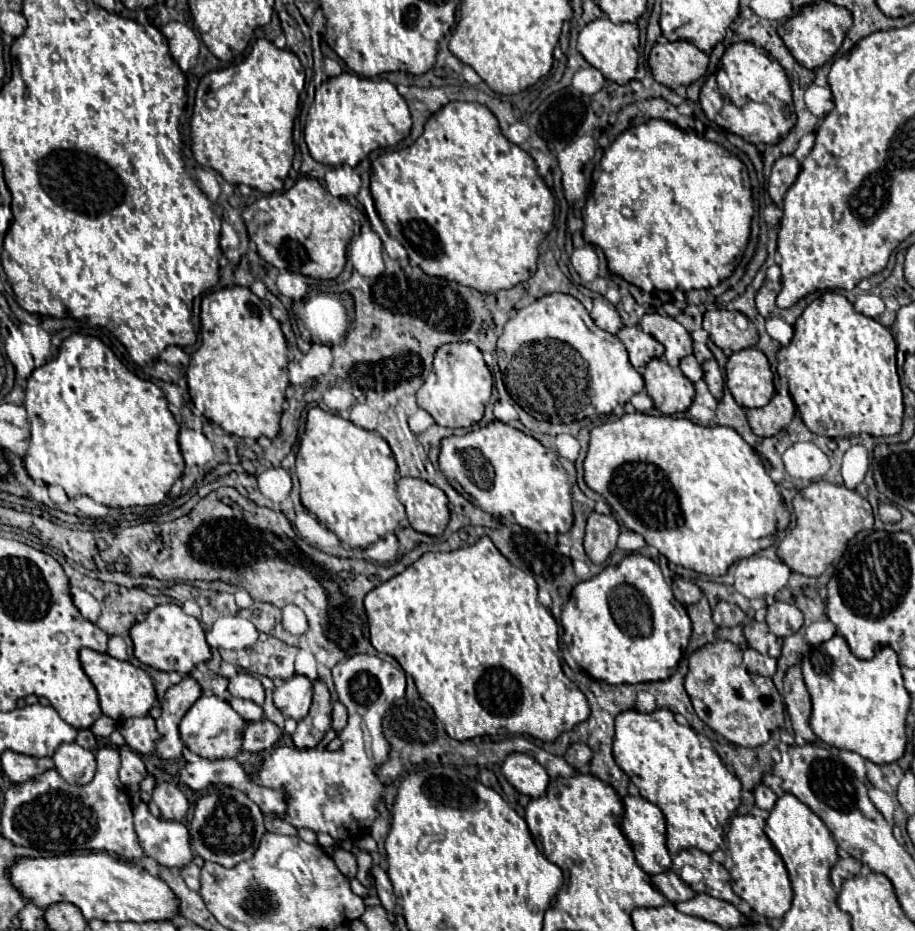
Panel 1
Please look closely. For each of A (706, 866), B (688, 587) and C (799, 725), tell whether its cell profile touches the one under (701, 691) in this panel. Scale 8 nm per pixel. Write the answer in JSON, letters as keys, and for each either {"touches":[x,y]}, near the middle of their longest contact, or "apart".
{"A":"apart","B":"apart","C":{"touches":[784,703]}}

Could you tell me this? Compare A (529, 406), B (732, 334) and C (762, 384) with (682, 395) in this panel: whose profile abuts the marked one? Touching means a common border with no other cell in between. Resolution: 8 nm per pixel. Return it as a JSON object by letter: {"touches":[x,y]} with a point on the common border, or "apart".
{"A":{"touches":[644,382]},"B":"apart","C":"apart"}

